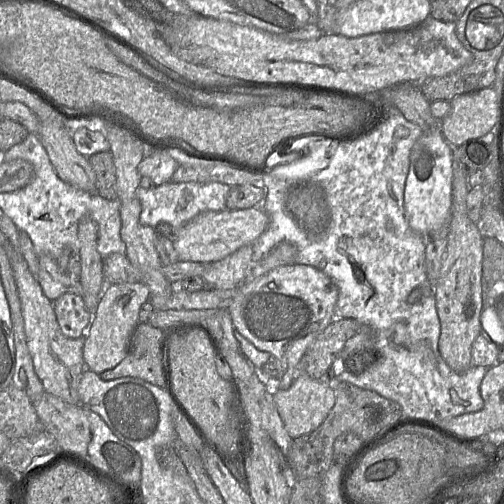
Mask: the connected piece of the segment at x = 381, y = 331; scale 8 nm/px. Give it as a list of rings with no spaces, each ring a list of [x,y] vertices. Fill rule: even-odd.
[[[385,105],[389,113],[387,120],[361,139],[337,142],[322,136],[307,136],[293,139],[278,149],[274,159],[282,165],[267,172],[263,178],[266,191],[263,209],[270,221],[266,230],[251,244],[253,259],[258,263],[277,244],[292,243],[297,248],[295,263],[321,270],[337,286],[339,295],[334,318],[352,318],[373,329],[375,361],[358,373],[339,372],[336,380],[335,372],[331,370],[327,383],[333,390],[340,382],[371,390],[396,402],[402,409],[402,419],[436,423],[483,408],[480,386],[489,368],[472,366],[465,372],[455,372],[440,354],[440,321],[432,285],[425,271],[426,240],[412,230],[404,215],[410,151],[423,131],[394,106]],[[413,290],[420,290],[426,296],[410,304],[407,297]]]

